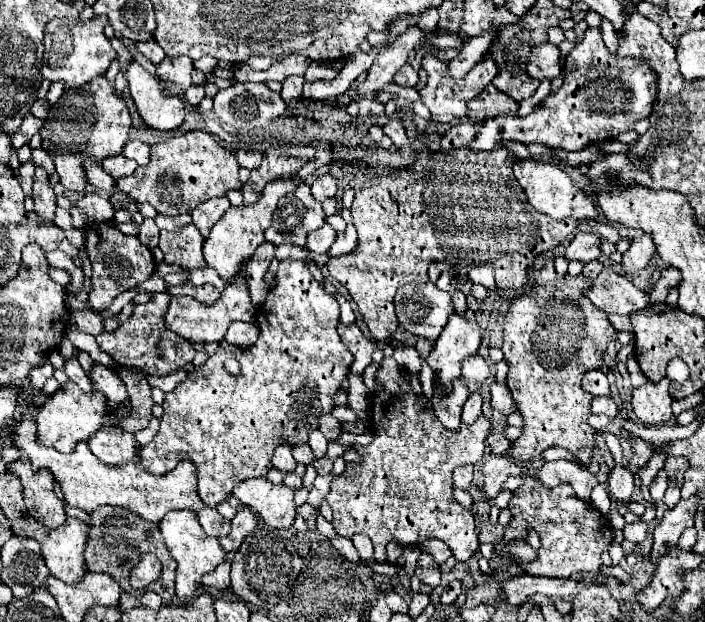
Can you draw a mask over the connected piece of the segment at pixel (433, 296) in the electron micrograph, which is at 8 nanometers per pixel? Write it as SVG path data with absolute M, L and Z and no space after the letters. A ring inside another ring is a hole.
M426 282L426 284L406 284L402 286L396 296L394 296L394 310L396 310L396 318L398 324L412 332L414 336L426 338L426 340L436 340L442 332L442 328L446 326L448 316L454 314L454 306L452 306L452 296L448 292L438 290L436 284Z

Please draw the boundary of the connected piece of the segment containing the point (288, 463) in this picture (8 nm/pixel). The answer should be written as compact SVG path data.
M282 446L282 448L276 448L274 454L272 454L272 466L280 472L294 472L296 470L296 462L292 458L292 450Z

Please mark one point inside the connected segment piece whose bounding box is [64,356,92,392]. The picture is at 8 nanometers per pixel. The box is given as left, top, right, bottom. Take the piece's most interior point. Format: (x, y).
(73, 369)

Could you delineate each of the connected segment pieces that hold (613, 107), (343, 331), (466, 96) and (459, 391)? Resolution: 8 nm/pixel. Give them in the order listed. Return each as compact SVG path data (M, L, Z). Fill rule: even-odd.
M590 28L590 30L586 30L584 40L570 52L570 56L566 60L566 72L564 72L562 88L558 92L552 92L548 98L544 98L540 108L536 108L528 116L498 114L494 118L484 120L484 124L478 128L474 140L470 142L468 150L490 152L490 150L494 150L494 146L502 146L502 142L510 142L510 140L522 142L522 144L540 142L540 144L564 148L570 152L584 150L584 146L588 142L616 138L620 132L632 130L636 120L650 116L654 100L656 100L656 74L648 68L648 64L644 60L638 60L638 58L618 58L618 56L610 54L604 46L600 30Z
M352 324L352 326L338 326L338 334L340 334L342 342L346 344L346 348L354 354L354 362L350 366L350 372L362 376L364 368L372 364L372 354L376 350L376 342L368 340L360 332L360 328L356 324Z
M426 54L422 58L422 68L426 70L428 80L426 80L426 86L420 90L420 100L428 106L428 110L432 114L430 122L434 122L434 124L450 124L450 122L456 122L456 120L464 118L466 116L466 102L476 98L494 80L494 76L498 74L498 64L494 64L494 58L490 54L486 54L468 72L468 76L464 76L464 80L454 80L452 76L448 76L446 62L438 60L434 54Z
M454 380L454 390L448 396L442 396L442 392L438 392L438 390L434 392L434 398L432 398L434 414L444 424L444 428L448 428L450 432L460 428L460 412L462 412L462 406L464 406L468 394L470 394L470 390L466 388L466 384L462 380Z

